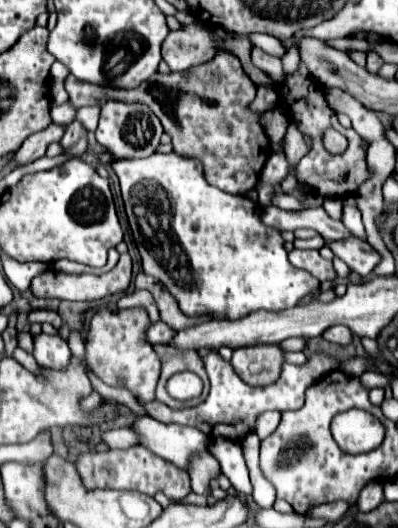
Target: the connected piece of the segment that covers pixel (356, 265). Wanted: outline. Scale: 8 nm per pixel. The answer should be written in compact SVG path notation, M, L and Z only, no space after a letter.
M350 238L346 242L334 242L328 246L340 260L348 264L350 270L358 272L362 278L372 274L372 270L382 260L382 256L366 240L360 240L360 238Z

